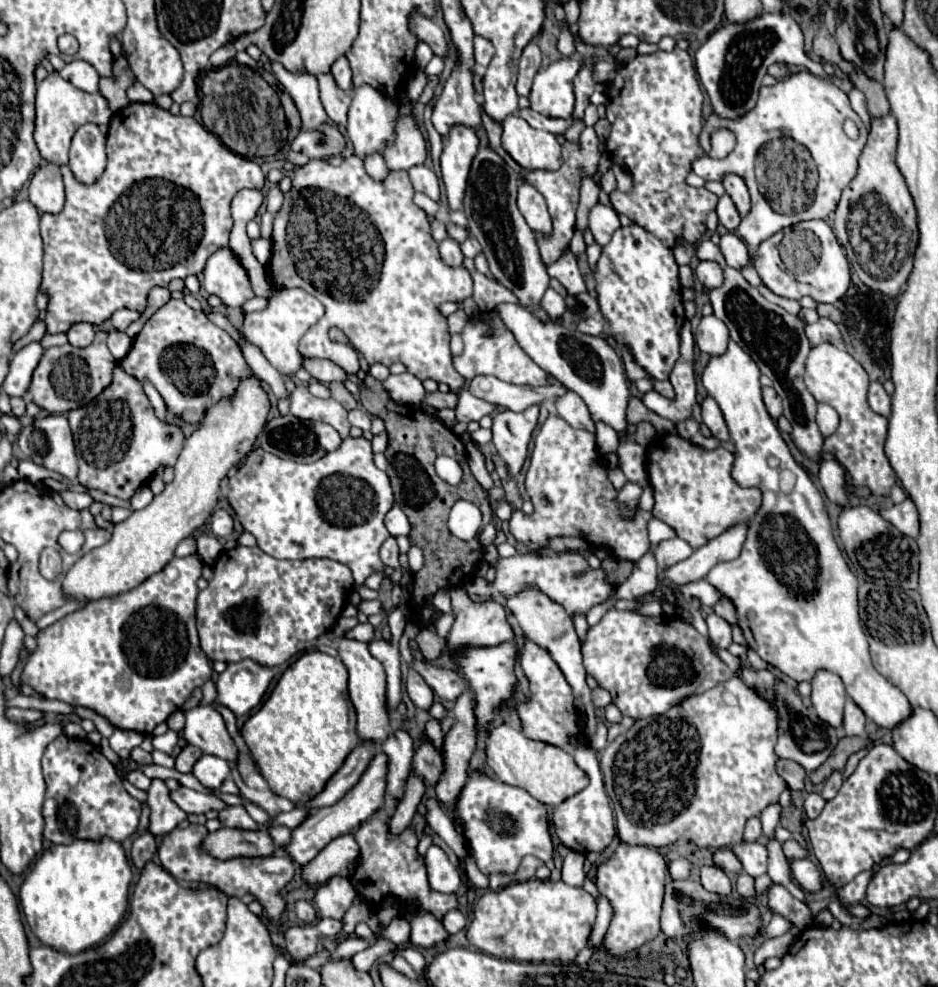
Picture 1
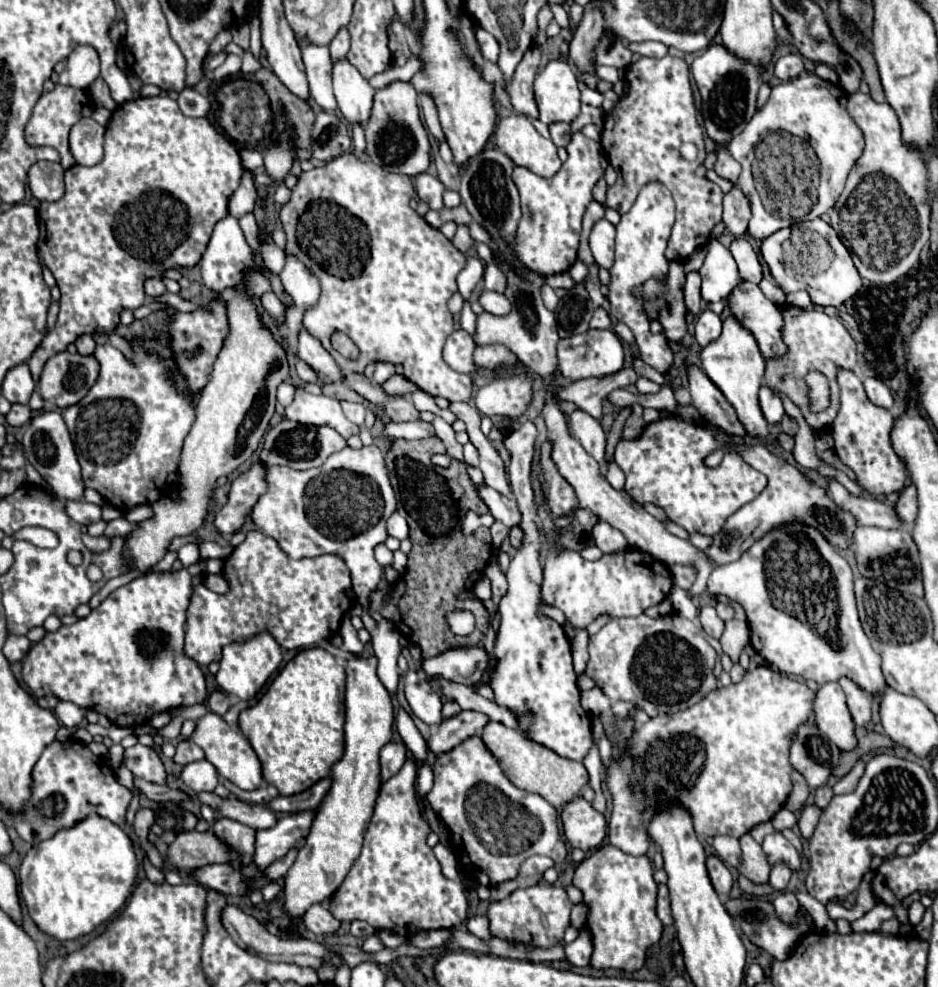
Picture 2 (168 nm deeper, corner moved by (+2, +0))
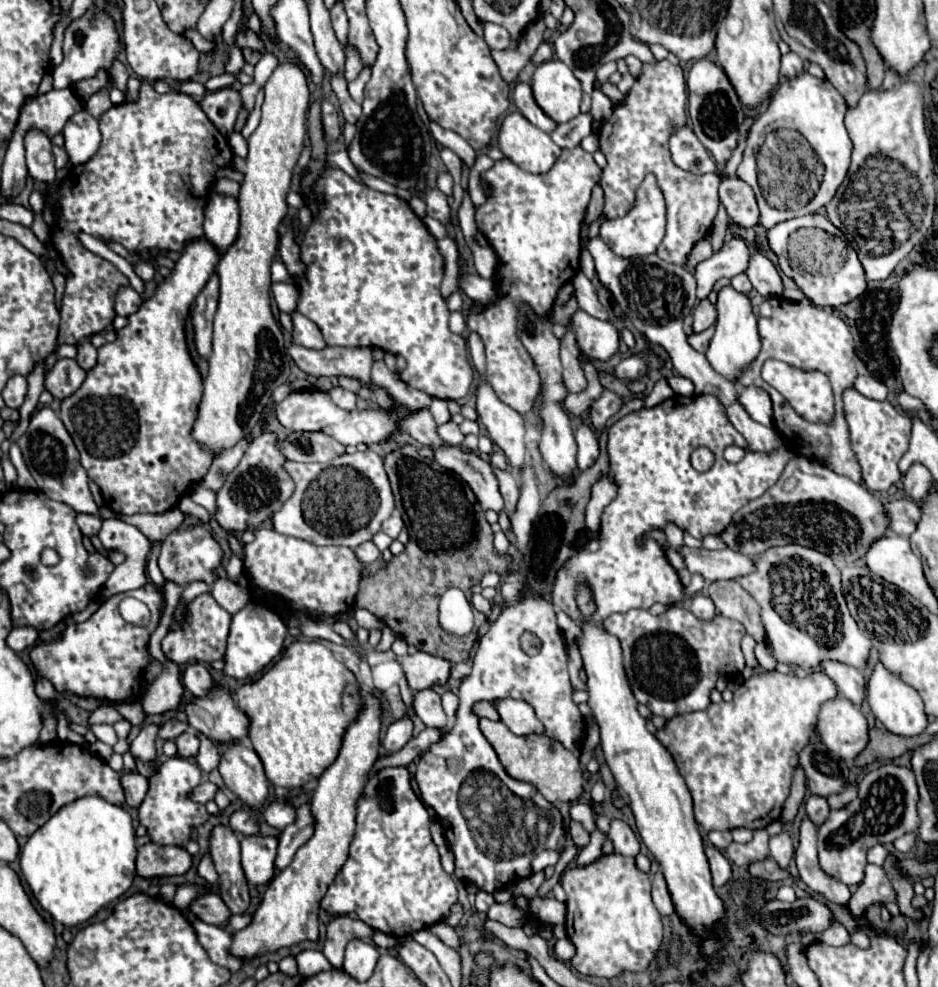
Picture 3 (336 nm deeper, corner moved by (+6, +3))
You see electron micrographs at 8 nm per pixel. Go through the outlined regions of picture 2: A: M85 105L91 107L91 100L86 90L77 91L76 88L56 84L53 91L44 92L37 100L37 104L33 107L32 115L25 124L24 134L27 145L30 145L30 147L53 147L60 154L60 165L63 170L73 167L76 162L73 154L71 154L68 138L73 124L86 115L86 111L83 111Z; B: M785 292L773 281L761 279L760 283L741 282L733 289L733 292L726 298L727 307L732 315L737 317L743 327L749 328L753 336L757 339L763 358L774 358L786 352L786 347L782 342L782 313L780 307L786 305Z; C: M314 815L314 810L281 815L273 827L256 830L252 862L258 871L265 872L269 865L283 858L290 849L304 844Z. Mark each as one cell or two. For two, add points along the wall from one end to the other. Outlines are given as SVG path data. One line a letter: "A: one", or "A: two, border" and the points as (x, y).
A: one
B: two, border (758, 284), (760, 290), (779, 307)
C: one

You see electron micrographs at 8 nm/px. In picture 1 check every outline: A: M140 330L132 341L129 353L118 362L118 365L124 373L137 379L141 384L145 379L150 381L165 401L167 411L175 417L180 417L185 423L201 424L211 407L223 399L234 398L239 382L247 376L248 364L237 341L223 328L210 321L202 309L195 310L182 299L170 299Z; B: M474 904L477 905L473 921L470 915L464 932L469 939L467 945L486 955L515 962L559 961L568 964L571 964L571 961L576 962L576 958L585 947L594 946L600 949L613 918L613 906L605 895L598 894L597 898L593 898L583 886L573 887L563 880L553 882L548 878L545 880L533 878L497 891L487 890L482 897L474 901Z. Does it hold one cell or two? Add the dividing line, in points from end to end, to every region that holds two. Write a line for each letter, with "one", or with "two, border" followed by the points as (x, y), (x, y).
A: one
B: two, border (596, 898), (595, 920), (588, 938), (588, 945)

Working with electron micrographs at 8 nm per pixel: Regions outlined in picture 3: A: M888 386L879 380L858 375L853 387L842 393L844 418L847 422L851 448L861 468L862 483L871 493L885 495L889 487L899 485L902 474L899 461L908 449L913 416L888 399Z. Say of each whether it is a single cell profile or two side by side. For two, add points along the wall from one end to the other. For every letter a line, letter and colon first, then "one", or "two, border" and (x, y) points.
A: two, border (851, 387), (854, 387), (866, 397), (878, 400), (887, 399)

